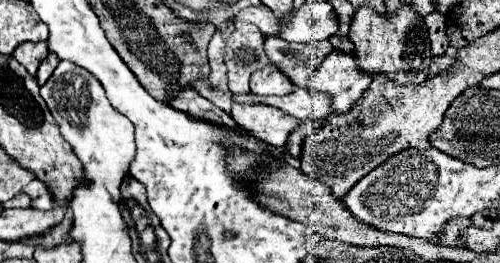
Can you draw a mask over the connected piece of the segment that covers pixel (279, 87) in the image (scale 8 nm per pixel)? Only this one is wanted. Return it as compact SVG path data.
M269 64L251 76L251 90L255 94L289 94L293 84L289 84L289 78L281 76L281 72Z

